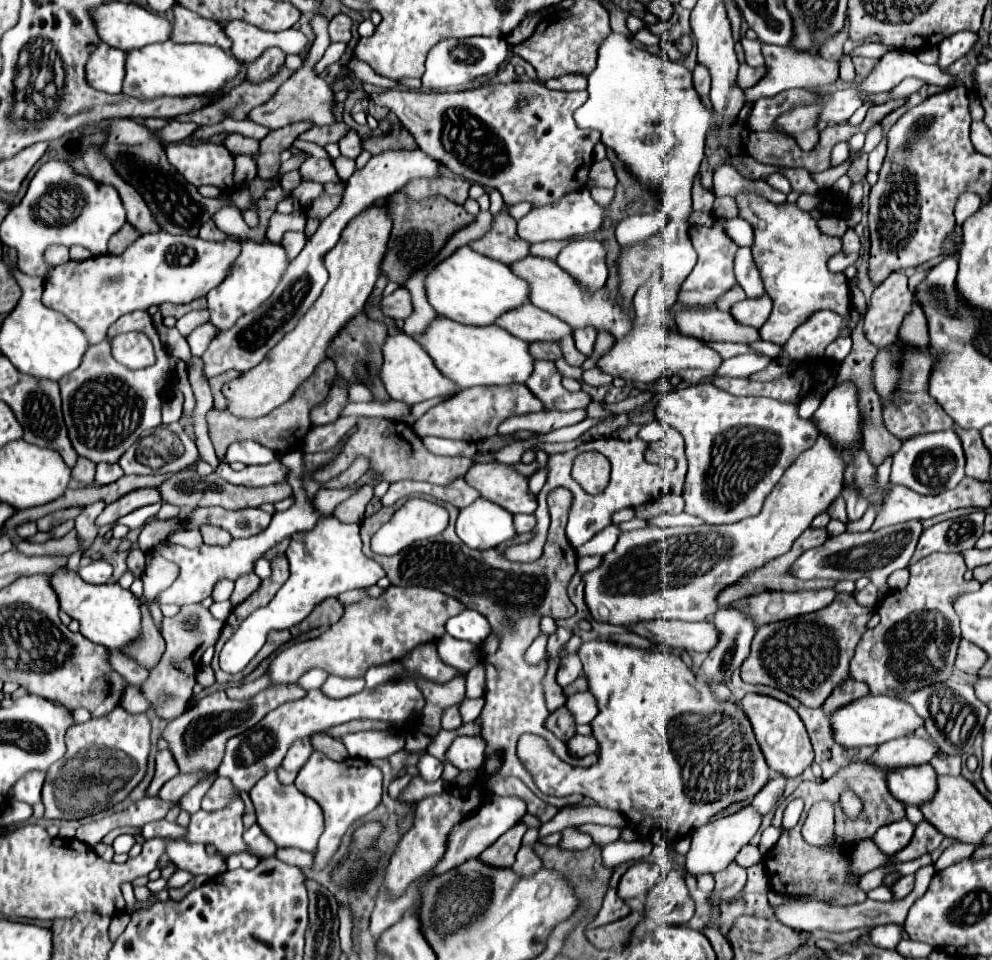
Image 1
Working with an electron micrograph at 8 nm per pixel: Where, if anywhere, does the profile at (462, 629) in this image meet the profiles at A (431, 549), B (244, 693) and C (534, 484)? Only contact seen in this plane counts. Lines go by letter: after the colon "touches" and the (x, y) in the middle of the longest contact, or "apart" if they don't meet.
A: touches (482, 615)
B: apart
C: apart

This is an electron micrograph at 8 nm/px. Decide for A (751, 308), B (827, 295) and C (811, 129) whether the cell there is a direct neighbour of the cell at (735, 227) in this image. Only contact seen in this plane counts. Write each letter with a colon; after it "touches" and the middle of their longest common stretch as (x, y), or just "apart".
A: apart
B: touches (751, 227)
C: apart

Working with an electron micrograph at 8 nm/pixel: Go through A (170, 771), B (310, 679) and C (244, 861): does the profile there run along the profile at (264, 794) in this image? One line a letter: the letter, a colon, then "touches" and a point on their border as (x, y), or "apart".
A: apart
B: apart
C: apart

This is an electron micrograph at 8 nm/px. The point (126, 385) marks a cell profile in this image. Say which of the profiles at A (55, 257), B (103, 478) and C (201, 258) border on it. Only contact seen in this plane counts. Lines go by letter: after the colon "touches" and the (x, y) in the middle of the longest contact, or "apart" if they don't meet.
A: apart
B: touches (107, 462)
C: touches (113, 323)

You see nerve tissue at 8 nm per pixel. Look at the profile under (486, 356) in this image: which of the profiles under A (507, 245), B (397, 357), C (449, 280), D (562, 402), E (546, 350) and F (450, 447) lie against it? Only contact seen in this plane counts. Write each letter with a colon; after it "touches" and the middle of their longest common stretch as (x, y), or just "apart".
A: apart
B: touches (433, 363)
C: touches (464, 323)
D: touches (531, 371)
E: touches (530, 353)
F: apart

